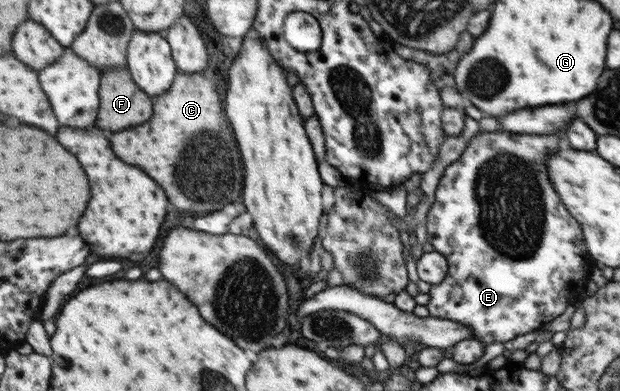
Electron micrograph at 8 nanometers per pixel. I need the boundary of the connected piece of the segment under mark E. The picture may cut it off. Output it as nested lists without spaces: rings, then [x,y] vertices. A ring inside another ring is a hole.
[[[497,131],[494,133],[480,133],[471,137],[468,145],[465,145],[459,159],[450,163],[442,173],[442,176],[437,182],[437,187],[433,191],[434,203],[429,207],[426,213],[426,241],[431,244],[431,247],[443,255],[447,260],[448,270],[441,283],[431,285],[428,291],[429,302],[426,308],[428,315],[439,319],[449,319],[468,327],[472,333],[472,339],[479,340],[479,342],[489,345],[491,343],[504,343],[529,333],[530,331],[539,332],[543,330],[543,325],[555,319],[557,315],[563,313],[563,309],[571,300],[583,290],[586,280],[589,279],[591,267],[589,267],[590,255],[586,243],[584,242],[583,231],[579,227],[579,223],[569,215],[568,209],[559,201],[557,193],[553,191],[553,185],[547,177],[547,167],[545,167],[545,159],[549,153],[557,151],[559,147],[559,137],[557,135],[515,135],[513,133],[505,133]]]

